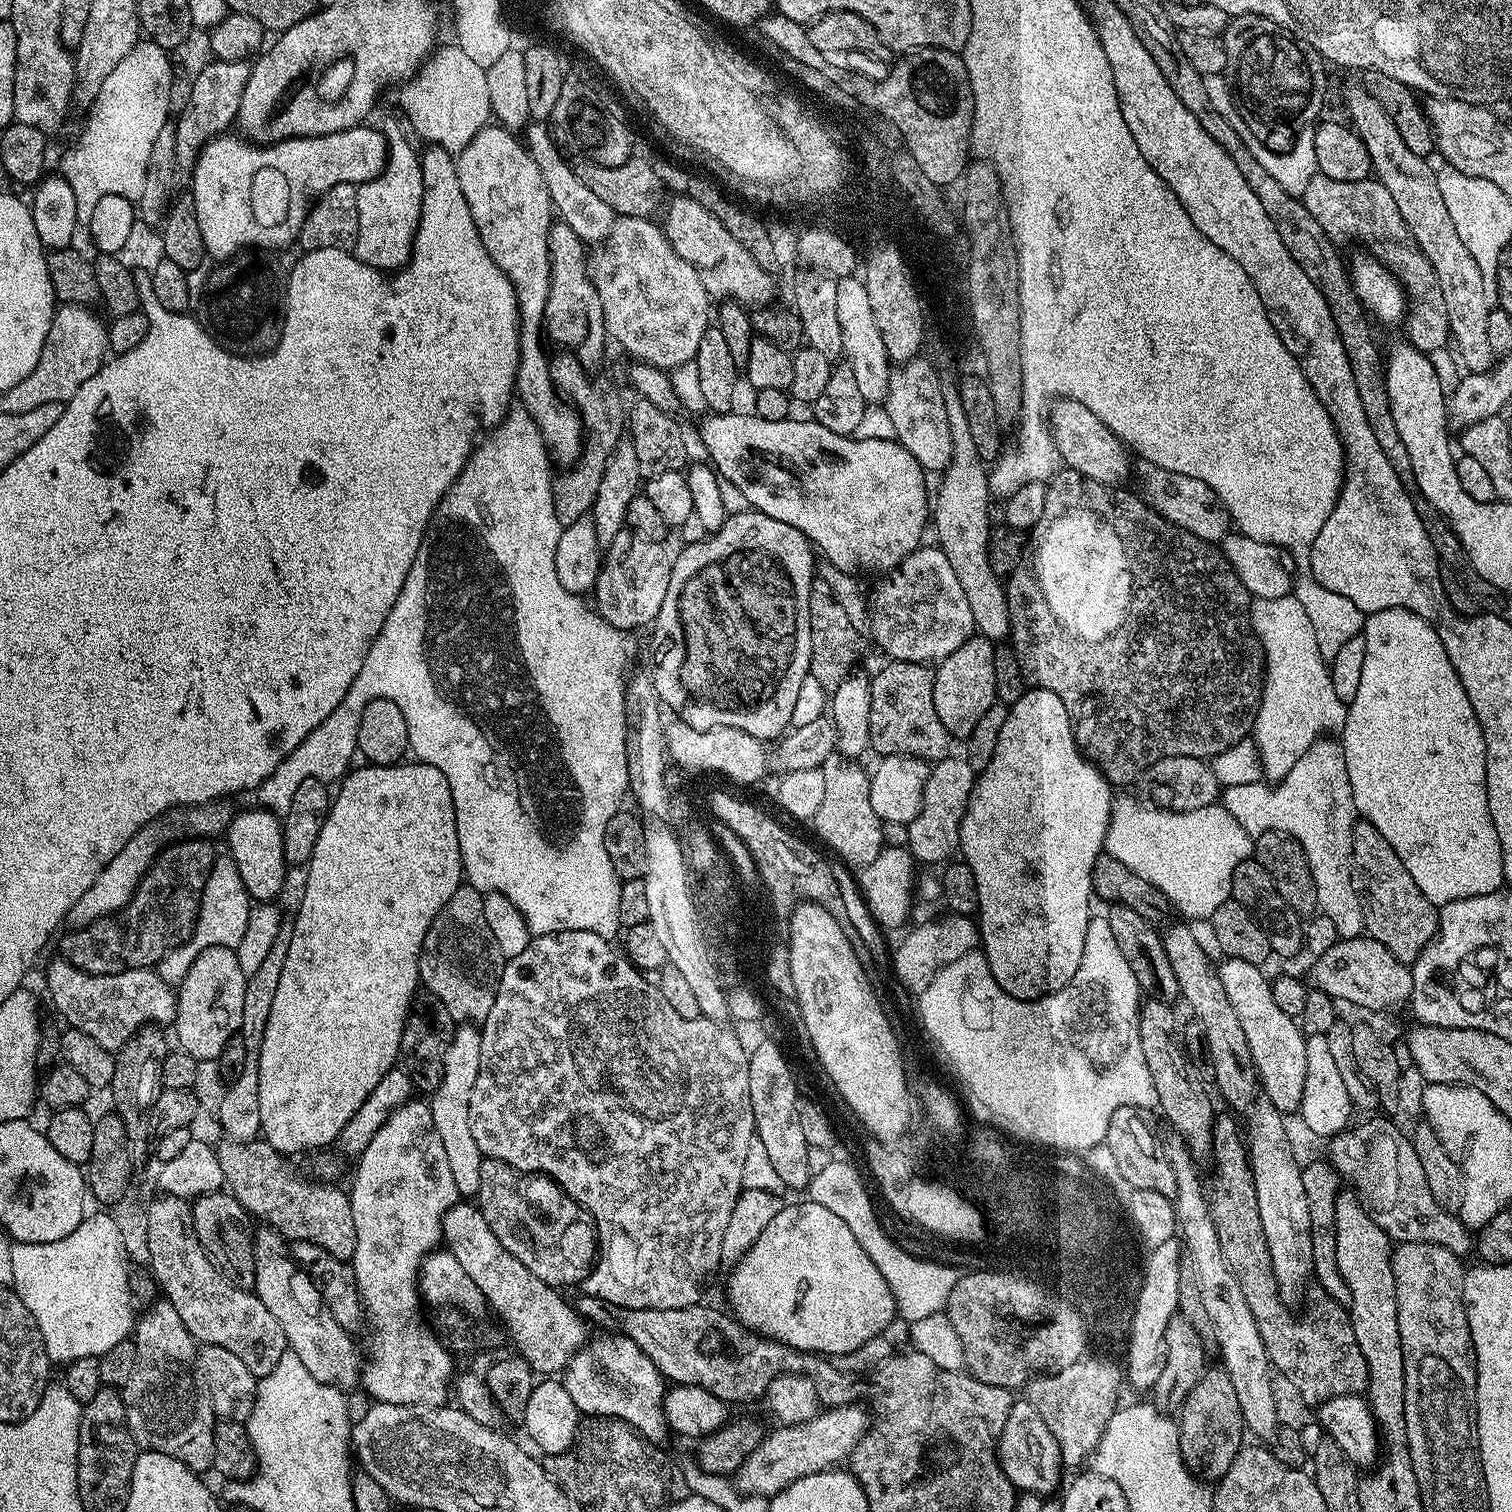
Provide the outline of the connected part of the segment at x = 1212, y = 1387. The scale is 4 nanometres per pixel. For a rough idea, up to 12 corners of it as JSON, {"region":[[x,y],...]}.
{"region":[[1209,1367],[1178,1409],[1184,1465],[1223,1479],[1246,1437],[1238,1394]]}

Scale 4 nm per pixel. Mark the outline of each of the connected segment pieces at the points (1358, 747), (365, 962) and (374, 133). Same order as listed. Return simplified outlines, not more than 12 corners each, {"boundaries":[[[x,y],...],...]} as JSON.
{"boundaries":[[[1371,613],[1354,806],[1431,904],[1501,891],[1484,735],[1425,620]],[[353,767],[306,865],[260,1131],[324,1148],[397,1067],[462,883],[450,782]],[[379,127],[209,140],[190,173],[204,251],[280,250],[314,201],[388,160]]]}

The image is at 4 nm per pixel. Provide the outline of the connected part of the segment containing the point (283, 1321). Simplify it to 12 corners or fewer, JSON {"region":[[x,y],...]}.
{"region":[[274,1229],[254,1232],[255,1294],[323,1384],[361,1383],[362,1352]]}

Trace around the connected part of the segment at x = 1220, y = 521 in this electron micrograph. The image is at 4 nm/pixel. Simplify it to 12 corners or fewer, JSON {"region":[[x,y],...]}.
{"region":[[1148,460],[1139,495],[1162,520],[1209,542],[1233,527],[1228,508],[1198,478]]}

